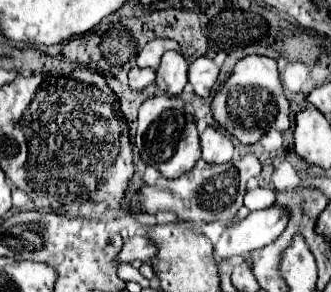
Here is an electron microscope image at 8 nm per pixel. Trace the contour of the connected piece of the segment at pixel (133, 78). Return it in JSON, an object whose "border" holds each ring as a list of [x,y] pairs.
{"border":[[[134,67],[134,69],[130,69],[128,79],[130,79],[130,89],[140,91],[140,89],[144,89],[146,85],[154,83],[156,73],[154,73],[154,69],[138,69],[138,67]]]}

